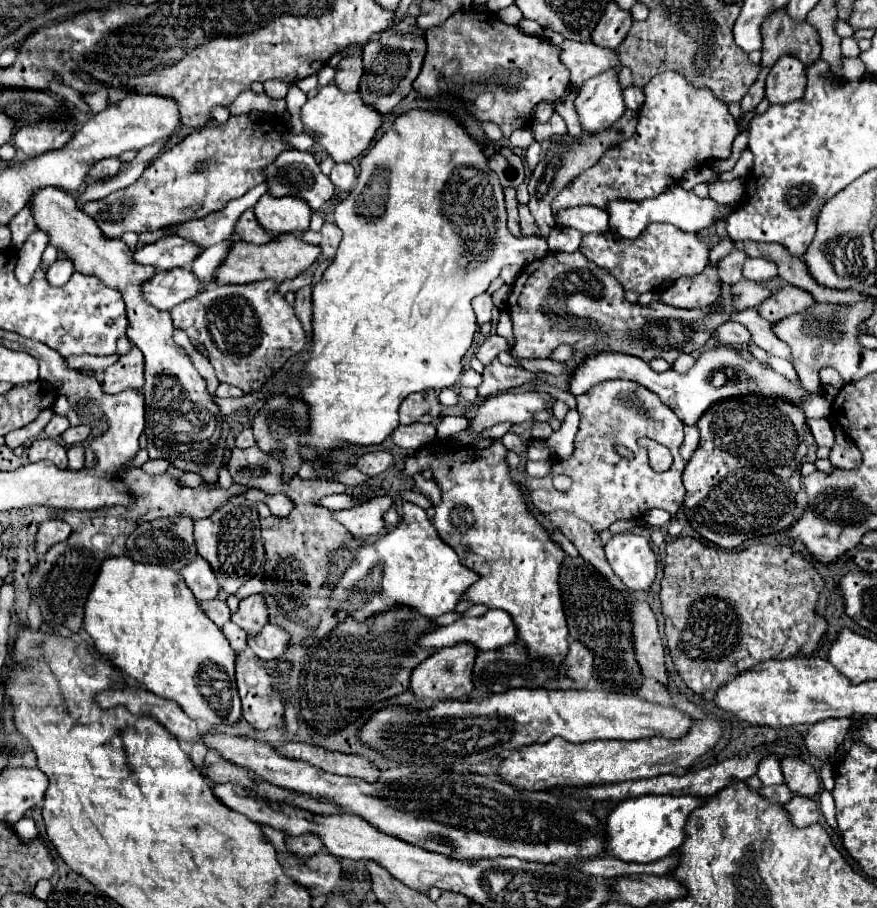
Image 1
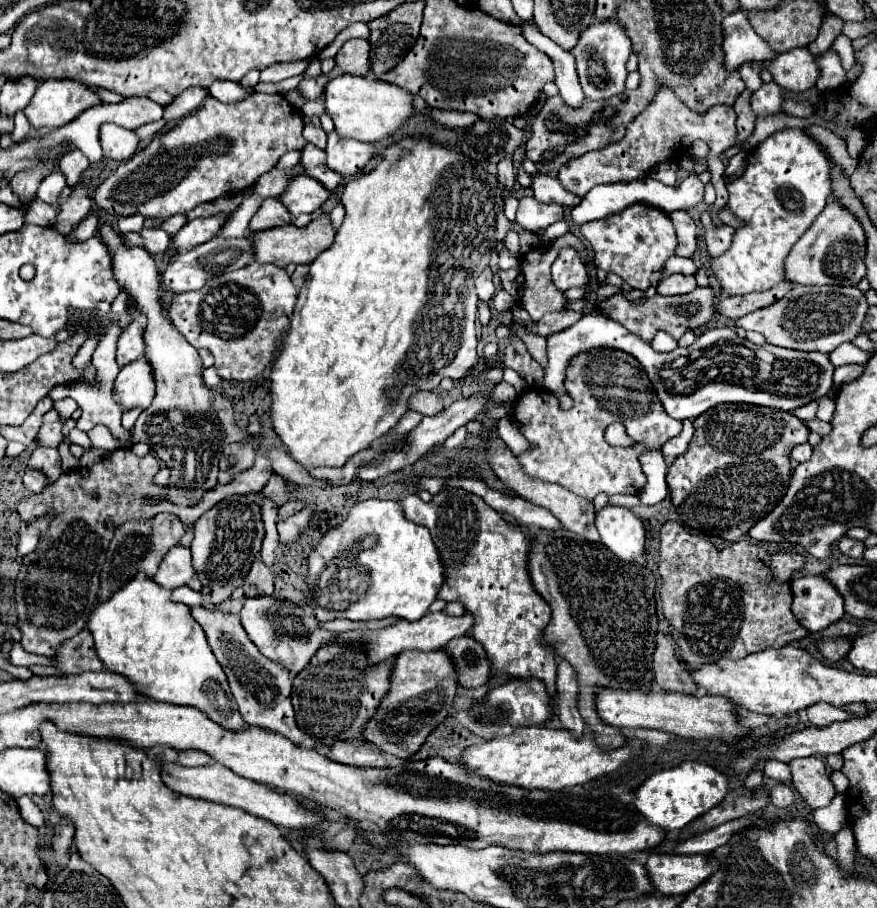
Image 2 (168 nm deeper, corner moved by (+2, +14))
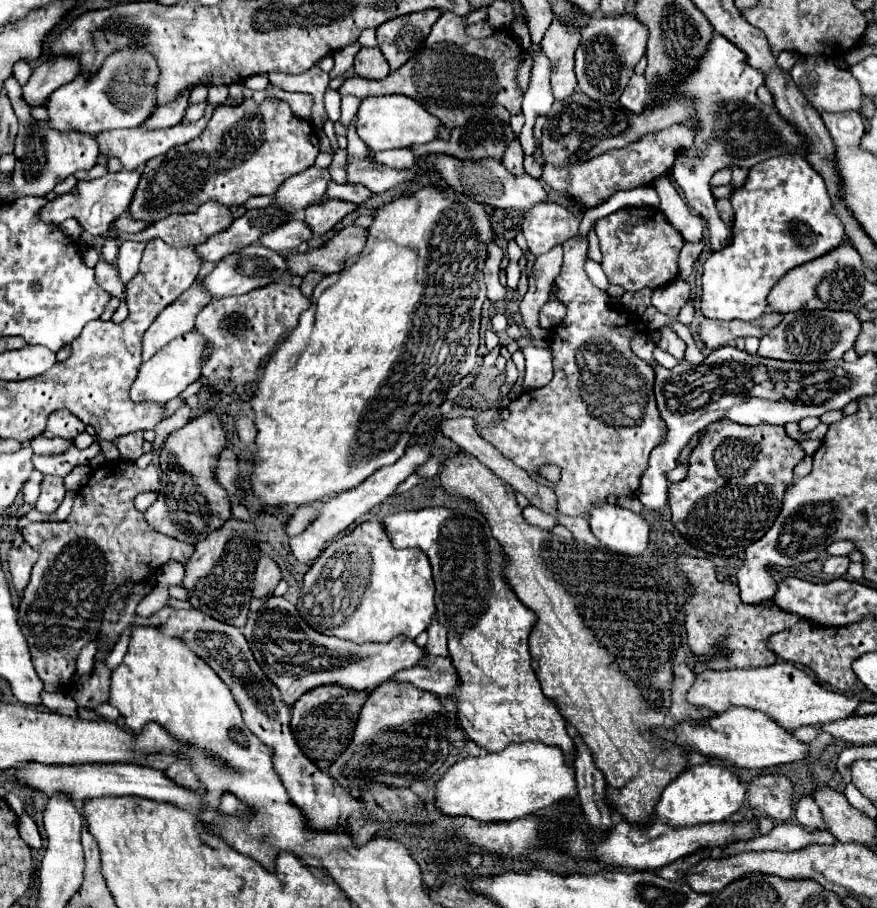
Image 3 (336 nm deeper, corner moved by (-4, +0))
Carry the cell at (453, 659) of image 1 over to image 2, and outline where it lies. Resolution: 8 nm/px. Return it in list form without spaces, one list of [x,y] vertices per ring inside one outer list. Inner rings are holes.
[[[407,650],[399,654],[391,670],[391,688],[383,696],[379,710],[375,710],[375,714],[367,720],[361,740],[401,760],[411,758],[423,746],[427,736],[449,714],[455,690],[457,690],[457,672],[451,658],[445,652]]]

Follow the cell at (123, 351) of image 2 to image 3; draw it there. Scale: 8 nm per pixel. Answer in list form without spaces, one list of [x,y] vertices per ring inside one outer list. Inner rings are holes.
[[[197,280],[173,304],[165,306],[163,312],[153,320],[153,324],[147,328],[147,332],[143,336],[141,362],[147,362],[149,358],[153,358],[171,340],[187,334],[193,328],[193,320],[195,320],[197,312],[207,302],[211,302],[211,296],[201,292],[199,280]]]

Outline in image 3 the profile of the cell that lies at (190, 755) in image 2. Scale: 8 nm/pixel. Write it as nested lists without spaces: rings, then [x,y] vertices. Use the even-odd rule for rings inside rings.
[[[177,760],[177,762],[173,762],[167,770],[165,770],[165,774],[169,776],[169,778],[173,778],[173,782],[177,782],[177,784],[181,784],[181,786],[185,786],[185,788],[199,788],[199,784],[201,784],[201,780],[195,776],[195,772],[191,770],[191,766],[187,764],[187,762],[181,762],[181,760]]]

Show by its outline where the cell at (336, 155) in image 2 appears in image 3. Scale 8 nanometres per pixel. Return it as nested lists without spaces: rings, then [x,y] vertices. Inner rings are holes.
[[[347,130],[347,182],[363,184],[371,192],[385,192],[397,184],[411,180],[419,166],[411,170],[393,170],[369,158],[369,148],[359,140],[357,132]]]

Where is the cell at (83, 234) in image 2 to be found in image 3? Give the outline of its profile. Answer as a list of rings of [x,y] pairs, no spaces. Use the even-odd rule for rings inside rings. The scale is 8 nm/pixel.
[[[121,216],[117,222],[115,222],[115,232],[139,232],[143,228],[147,228],[149,224],[141,224],[139,220],[129,220],[129,216]]]

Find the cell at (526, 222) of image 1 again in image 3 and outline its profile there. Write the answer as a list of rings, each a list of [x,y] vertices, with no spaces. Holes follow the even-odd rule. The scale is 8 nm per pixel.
[[[555,202],[537,204],[527,212],[523,222],[523,234],[533,256],[549,252],[553,246],[567,242],[579,228],[579,218]]]

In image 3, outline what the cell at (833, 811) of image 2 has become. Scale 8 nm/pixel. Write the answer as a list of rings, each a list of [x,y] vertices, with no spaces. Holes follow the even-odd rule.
[[[779,822],[773,826],[767,834],[757,834],[749,840],[737,840],[723,848],[725,856],[749,852],[749,850],[781,850],[781,852],[793,852],[805,848],[805,844],[833,844],[837,838],[829,830],[815,830],[807,832],[799,824],[791,822]]]

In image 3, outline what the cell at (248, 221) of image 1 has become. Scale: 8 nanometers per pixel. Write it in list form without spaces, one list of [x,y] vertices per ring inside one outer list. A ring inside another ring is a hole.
[[[287,220],[285,224],[279,224],[275,230],[271,230],[269,234],[261,236],[261,244],[265,248],[271,248],[279,254],[287,254],[291,250],[295,250],[303,240],[309,240],[313,234],[307,228],[307,224],[303,220]]]

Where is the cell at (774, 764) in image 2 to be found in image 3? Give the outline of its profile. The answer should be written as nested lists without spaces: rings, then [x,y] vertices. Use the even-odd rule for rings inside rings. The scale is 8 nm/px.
[[[801,796],[795,806],[795,818],[799,824],[811,828],[811,830],[825,830],[825,824],[821,820],[819,806],[811,796]]]

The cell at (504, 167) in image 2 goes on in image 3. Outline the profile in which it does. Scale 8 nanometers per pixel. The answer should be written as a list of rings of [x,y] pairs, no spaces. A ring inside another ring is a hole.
[[[513,140],[513,144],[509,144],[509,148],[507,148],[507,152],[505,152],[503,164],[505,164],[505,168],[507,168],[513,176],[525,174],[525,170],[523,170],[523,148],[521,148],[519,140]]]

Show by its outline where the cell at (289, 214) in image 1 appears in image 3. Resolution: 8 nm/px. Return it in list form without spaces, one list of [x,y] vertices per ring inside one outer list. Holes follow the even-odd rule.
[[[327,198],[325,202],[315,202],[305,208],[305,222],[313,230],[313,234],[323,236],[327,230],[331,230],[345,214],[353,212],[357,206],[353,202],[343,202],[343,200],[331,200]]]

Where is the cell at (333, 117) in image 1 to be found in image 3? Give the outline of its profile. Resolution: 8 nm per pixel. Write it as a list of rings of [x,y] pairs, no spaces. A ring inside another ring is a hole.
[[[367,96],[361,100],[355,118],[357,118],[355,128],[359,138],[373,152],[431,142],[437,136],[437,126],[439,126],[439,120],[435,116],[431,116],[415,100],[405,96]]]

